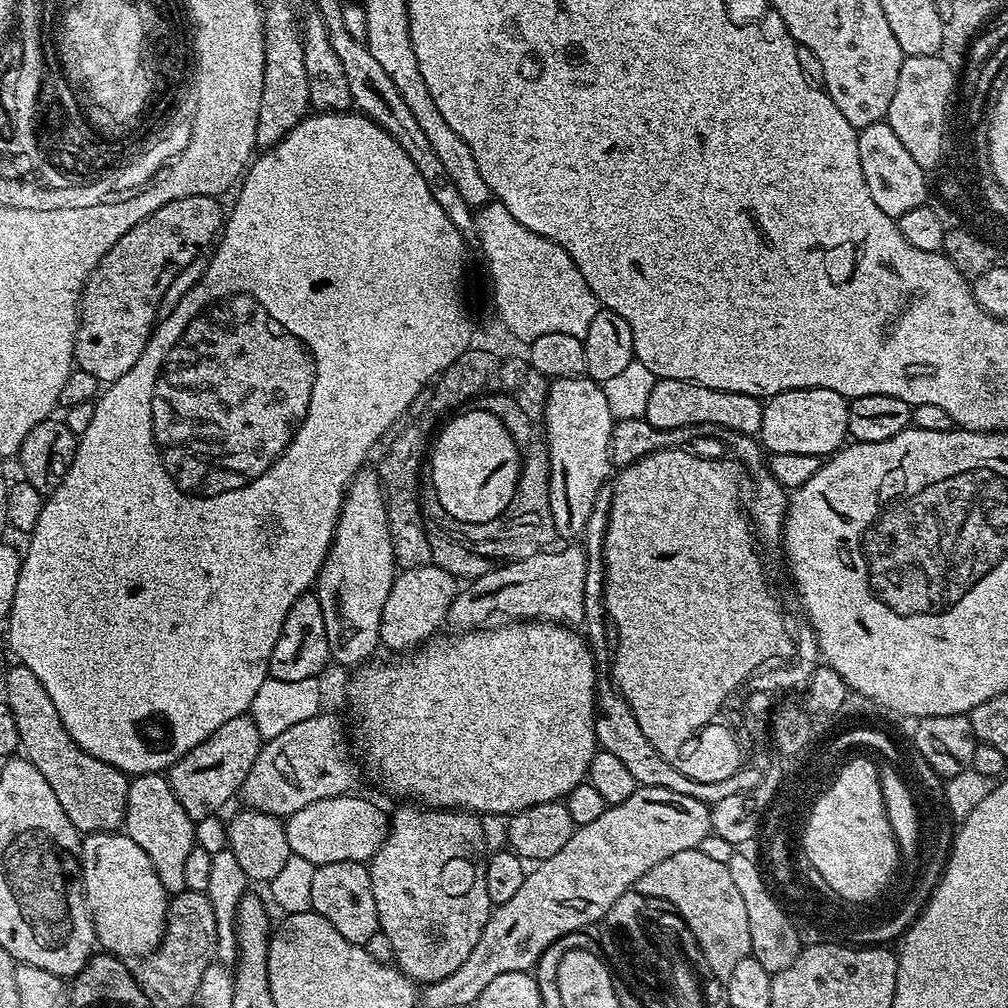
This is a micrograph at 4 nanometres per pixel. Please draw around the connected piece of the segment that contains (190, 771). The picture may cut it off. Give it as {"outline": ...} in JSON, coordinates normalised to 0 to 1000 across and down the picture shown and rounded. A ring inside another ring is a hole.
{"outline":[[[243,708],[228,712],[228,716],[216,720],[216,724],[212,724],[212,728],[204,732],[204,736],[197,737],[171,758],[167,764],[168,778],[177,796],[181,797],[192,815],[217,807],[218,802],[237,787],[260,738],[256,720],[249,709]]]}

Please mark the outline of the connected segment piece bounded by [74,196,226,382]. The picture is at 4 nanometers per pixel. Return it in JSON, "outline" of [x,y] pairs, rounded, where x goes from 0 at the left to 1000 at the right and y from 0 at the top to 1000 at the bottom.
{"outline":[[[189,194],[165,200],[165,204],[153,208],[153,212],[137,220],[133,228],[121,232],[121,236],[113,240],[113,244],[87,273],[87,279],[84,280],[79,291],[73,339],[75,365],[85,367],[85,371],[93,371],[93,375],[97,378],[110,379],[121,375],[121,371],[125,371],[125,367],[129,367],[129,363],[137,359],[156,320],[161,292],[165,292],[169,280],[173,280],[173,276],[177,276],[179,269],[188,264],[190,257],[199,253],[203,249],[201,246],[206,241],[209,243],[212,235],[219,229],[224,214],[221,209],[218,211],[218,201],[219,199],[213,194]]]}

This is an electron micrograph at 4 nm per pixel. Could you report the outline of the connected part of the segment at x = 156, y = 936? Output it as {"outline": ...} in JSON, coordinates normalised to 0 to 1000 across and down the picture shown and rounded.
{"outline":[[[92,825],[82,830],[79,839],[79,868],[83,874],[83,891],[91,907],[91,918],[95,921],[98,939],[113,948],[150,949],[163,930],[163,916],[167,913],[169,887],[161,879],[149,851],[125,827],[119,825]]]}

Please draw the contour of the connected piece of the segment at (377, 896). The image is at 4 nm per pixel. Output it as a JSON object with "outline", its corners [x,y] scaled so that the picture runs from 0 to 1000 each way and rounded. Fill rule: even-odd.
{"outline":[[[402,797],[402,802],[397,802],[387,810],[385,819],[385,829],[381,832],[380,839],[372,845],[365,857],[367,867],[367,879],[371,879],[371,899],[375,899],[375,915],[377,924],[387,931],[389,947],[392,959],[396,960],[406,972],[414,977],[430,976],[454,962],[462,950],[466,950],[466,942],[474,938],[474,931],[478,931],[478,923],[484,914],[484,908],[489,903],[486,895],[486,887],[482,887],[482,844],[480,845],[480,825],[476,822],[475,809],[461,806],[459,804],[445,804],[443,802],[427,802],[424,800],[414,800],[412,797]]]}

